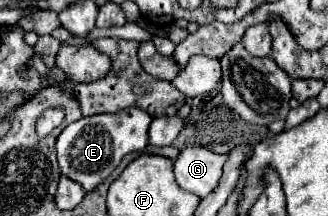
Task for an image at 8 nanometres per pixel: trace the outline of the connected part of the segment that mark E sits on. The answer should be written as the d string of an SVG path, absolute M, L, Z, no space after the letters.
M125 109L119 113L103 113L81 117L79 121L67 125L57 137L57 159L61 175L79 183L85 193L97 189L121 163L127 153L141 153L147 147L147 131L151 125L151 117L143 109Z

